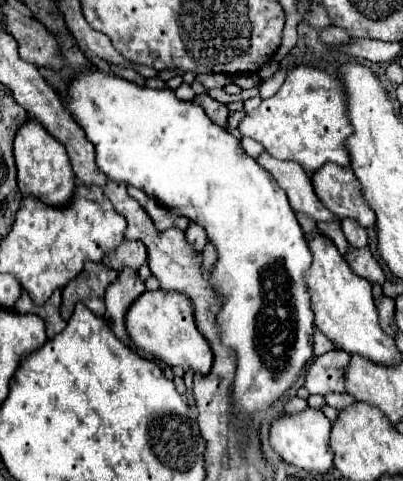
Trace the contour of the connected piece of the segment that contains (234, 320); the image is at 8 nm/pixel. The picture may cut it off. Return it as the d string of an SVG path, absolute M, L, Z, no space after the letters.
M89 68L89 70L83 70L67 88L67 96L63 98L67 110L71 112L71 116L75 118L75 122L85 130L89 142L95 146L97 150L97 166L107 174L107 178L115 180L115 182L125 182L125 184L131 184L135 188L141 188L145 190L151 198L159 200L163 206L171 208L171 212L179 214L179 216L187 216L189 220L201 224L209 236L209 240L215 244L217 252L219 252L219 258L215 262L215 266L211 268L211 282L213 282L213 288L217 294L223 294L223 308L217 316L217 324L221 328L221 340L225 346L233 348L235 354L237 354L237 372L235 372L235 382L233 382L233 404L235 404L235 416L237 420L243 420L243 422L249 422L251 416L255 412L263 412L267 410L279 396L285 394L285 390L299 378L301 370L305 368L305 364L313 358L313 332L315 332L315 326L313 326L313 310L309 306L309 292L305 288L305 282L303 282L303 274L309 270L311 266L311 252L309 252L309 246L307 246L307 240L303 236L303 230L295 218L295 212L291 210L289 206L289 200L287 200L287 194L279 188L279 184L275 184L275 178L269 176L269 172L265 172L257 162L255 158L247 156L241 142L231 136L225 128L219 128L217 124L211 122L211 118L203 112L203 108L199 108L195 102L183 102L175 96L173 90L153 90L153 88L147 88L147 86L139 86L135 82L129 82L129 80L123 80L121 76L115 76L115 74L107 74L105 70L99 70L99 68Z

